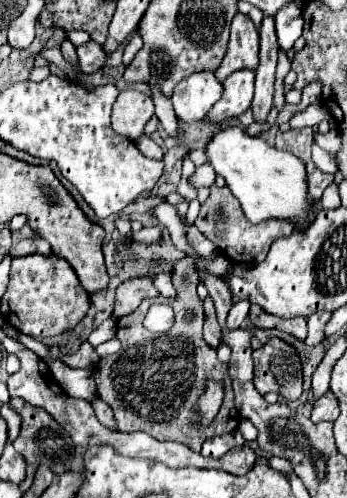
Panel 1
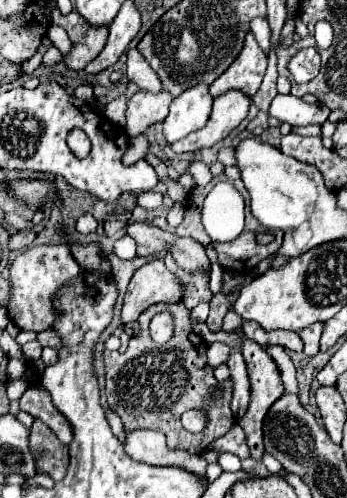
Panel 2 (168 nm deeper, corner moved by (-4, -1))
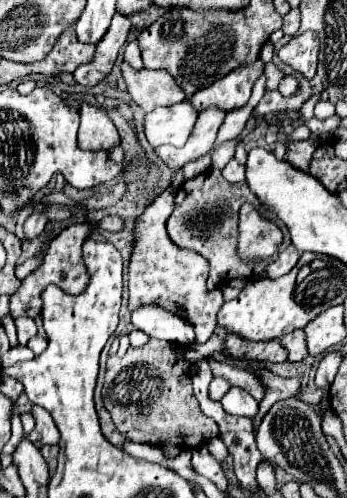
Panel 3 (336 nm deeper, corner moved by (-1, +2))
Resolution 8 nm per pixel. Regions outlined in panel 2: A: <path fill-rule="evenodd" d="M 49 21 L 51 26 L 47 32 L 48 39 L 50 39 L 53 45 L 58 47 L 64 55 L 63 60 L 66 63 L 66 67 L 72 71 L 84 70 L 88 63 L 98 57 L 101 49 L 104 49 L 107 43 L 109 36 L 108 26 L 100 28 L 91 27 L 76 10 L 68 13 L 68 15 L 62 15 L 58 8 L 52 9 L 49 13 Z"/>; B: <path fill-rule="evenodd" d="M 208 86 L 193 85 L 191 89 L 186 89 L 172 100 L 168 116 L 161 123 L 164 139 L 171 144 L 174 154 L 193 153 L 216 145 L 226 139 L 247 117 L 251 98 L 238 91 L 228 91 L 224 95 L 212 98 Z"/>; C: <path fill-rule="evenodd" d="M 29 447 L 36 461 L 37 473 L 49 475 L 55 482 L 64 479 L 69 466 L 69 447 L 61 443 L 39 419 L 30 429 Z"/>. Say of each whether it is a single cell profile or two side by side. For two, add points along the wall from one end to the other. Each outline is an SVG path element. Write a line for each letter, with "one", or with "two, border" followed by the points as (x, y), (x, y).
A: two, border (51, 24), (59, 24), (65, 30), (71, 43), (71, 47), (64, 56)
B: two, border (213, 98), (206, 122), (171, 144)
C: one

